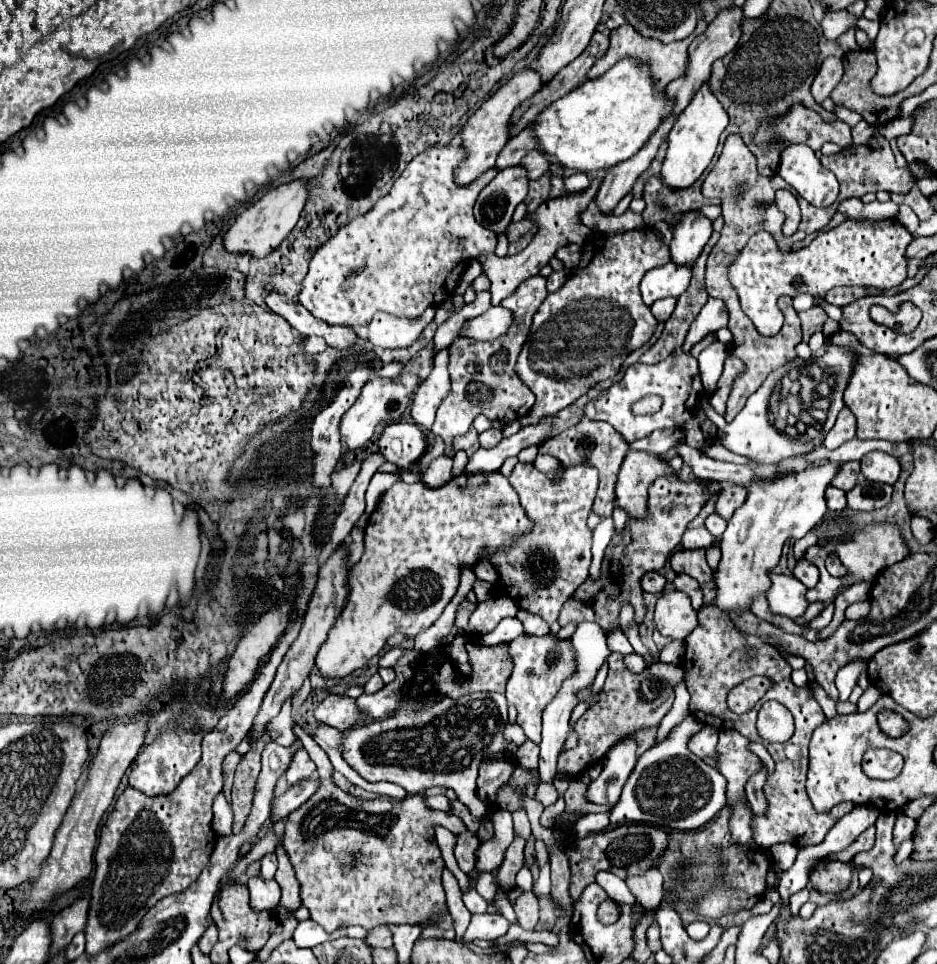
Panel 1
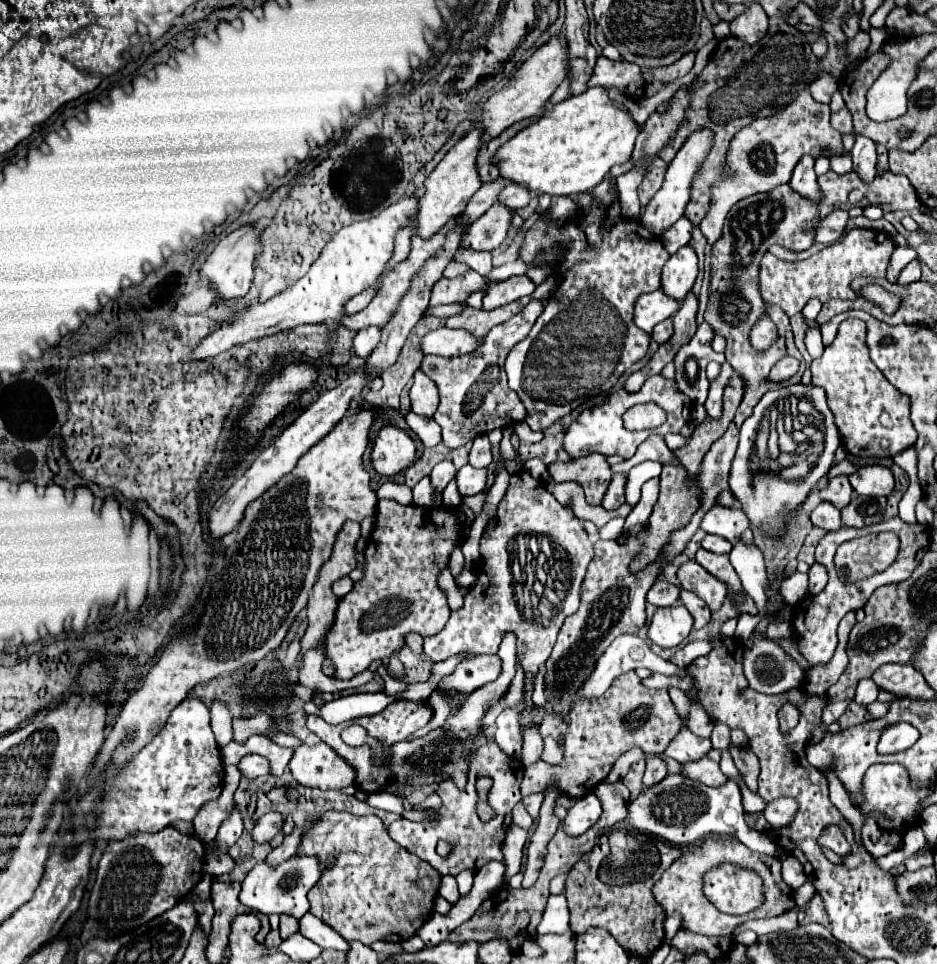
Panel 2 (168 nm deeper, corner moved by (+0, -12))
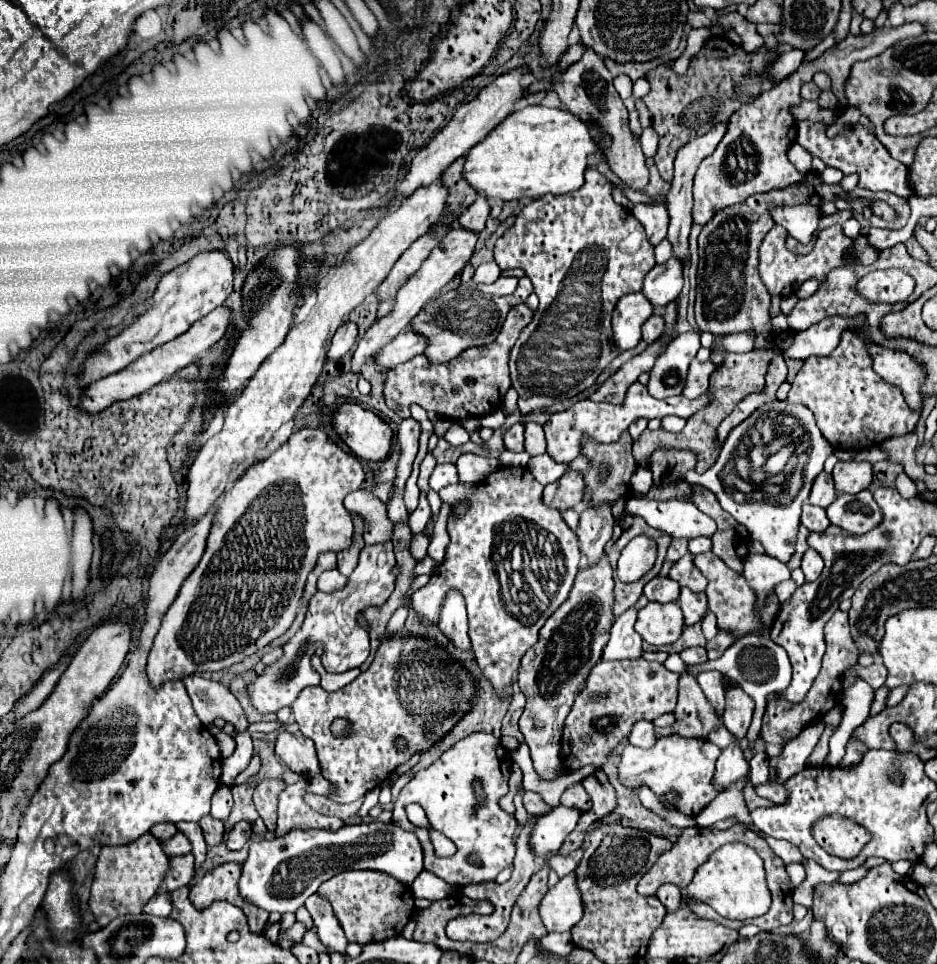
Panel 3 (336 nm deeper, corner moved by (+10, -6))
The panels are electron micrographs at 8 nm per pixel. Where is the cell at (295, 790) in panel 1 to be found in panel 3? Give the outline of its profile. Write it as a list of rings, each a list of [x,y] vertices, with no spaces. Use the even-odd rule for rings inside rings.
[[[249,821],[235,823],[235,827],[229,833],[227,847],[229,849],[241,849],[241,847],[245,847],[249,843],[249,839],[251,839],[251,833],[253,833],[253,829],[251,829],[251,823]]]

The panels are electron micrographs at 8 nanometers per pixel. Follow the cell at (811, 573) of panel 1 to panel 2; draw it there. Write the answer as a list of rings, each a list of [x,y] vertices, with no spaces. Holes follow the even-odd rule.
[[[815,563],[809,569],[809,591],[819,593],[827,585],[827,569],[821,563]]]

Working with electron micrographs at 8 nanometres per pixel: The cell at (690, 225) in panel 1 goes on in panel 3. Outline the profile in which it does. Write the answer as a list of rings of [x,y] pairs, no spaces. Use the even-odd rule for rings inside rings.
[[[669,259],[665,265],[655,265],[643,285],[643,295],[653,305],[667,305],[669,301],[675,301],[683,287],[683,263],[677,263],[677,259]]]

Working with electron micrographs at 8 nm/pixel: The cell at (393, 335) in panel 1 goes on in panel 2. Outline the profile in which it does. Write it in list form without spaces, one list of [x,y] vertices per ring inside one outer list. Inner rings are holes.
[[[375,327],[361,329],[361,331],[357,331],[357,335],[353,339],[353,353],[367,359],[377,343],[379,343],[379,329],[375,329]]]

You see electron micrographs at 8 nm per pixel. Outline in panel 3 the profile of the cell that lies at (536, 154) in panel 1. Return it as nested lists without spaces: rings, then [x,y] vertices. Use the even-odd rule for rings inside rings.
[[[477,195],[475,203],[471,203],[471,207],[461,215],[459,223],[465,227],[465,229],[471,229],[471,231],[481,231],[485,227],[485,221],[491,213],[491,207],[489,207],[489,199],[485,199],[483,195]]]

